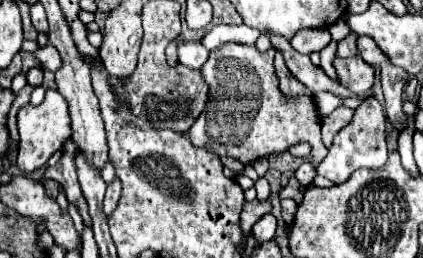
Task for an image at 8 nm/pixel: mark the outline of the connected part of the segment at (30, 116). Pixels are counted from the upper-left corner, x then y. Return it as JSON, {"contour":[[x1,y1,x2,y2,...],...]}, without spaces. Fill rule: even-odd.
{"contour":[[46,91,46,99,42,105,32,107,26,105,18,113,18,131,20,131,20,149,16,157,16,165,24,173,32,173,46,165,46,161,64,145,64,141,72,135,68,105,58,91]]}

